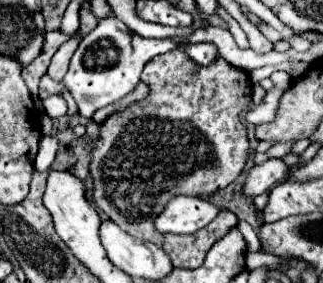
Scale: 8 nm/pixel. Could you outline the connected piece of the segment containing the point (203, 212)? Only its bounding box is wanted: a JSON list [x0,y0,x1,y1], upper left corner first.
[155,197,223,233]

